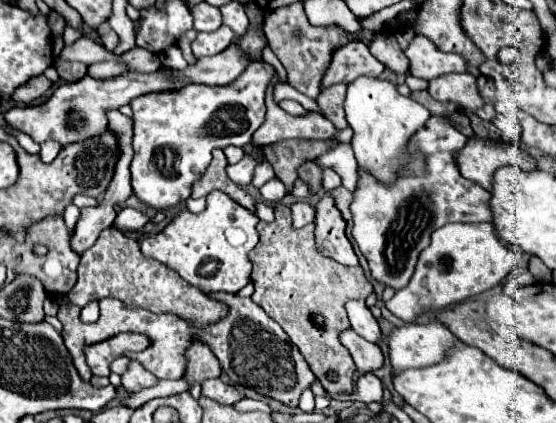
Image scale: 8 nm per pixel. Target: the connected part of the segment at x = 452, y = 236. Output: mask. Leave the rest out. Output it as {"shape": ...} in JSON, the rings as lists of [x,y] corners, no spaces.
{"shape":[[[446,224],[432,233],[430,245],[418,258],[412,282],[394,294],[394,298],[386,302],[386,308],[398,318],[412,318],[414,322],[426,312],[444,310],[490,290],[500,284],[524,258],[527,267],[528,257],[514,246],[508,248],[496,236],[492,224]]]}

